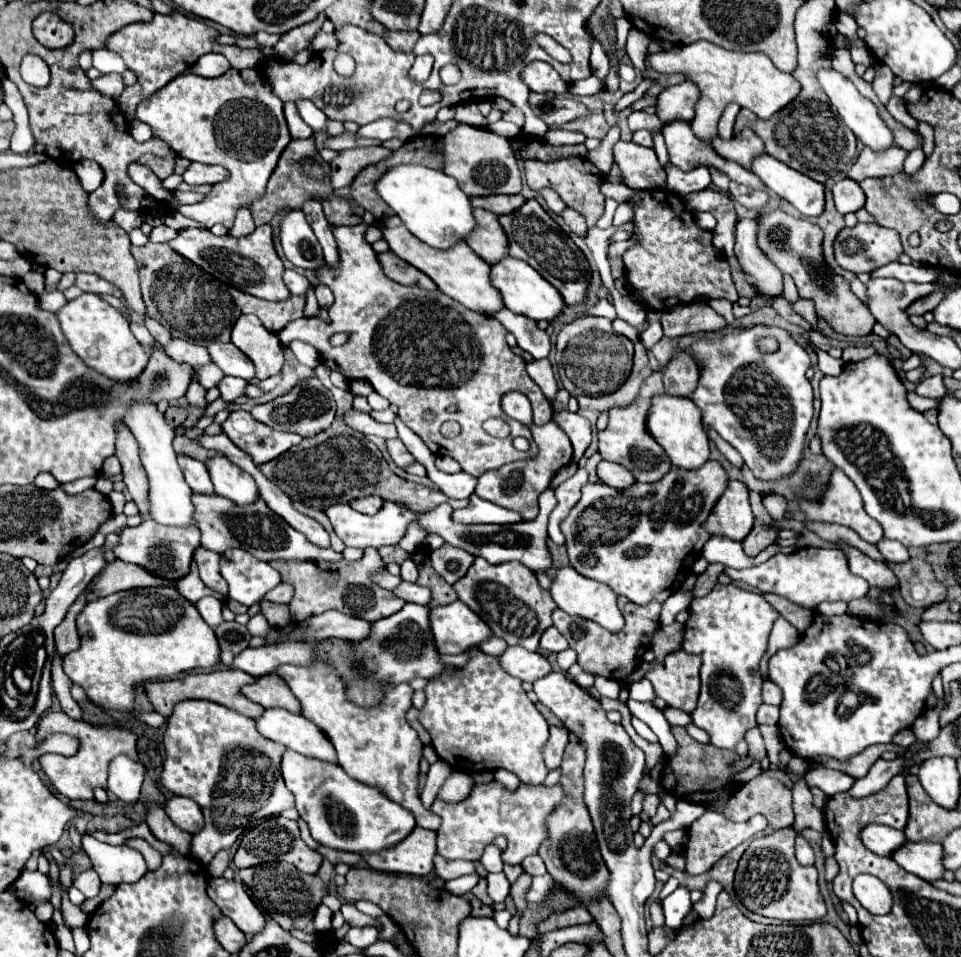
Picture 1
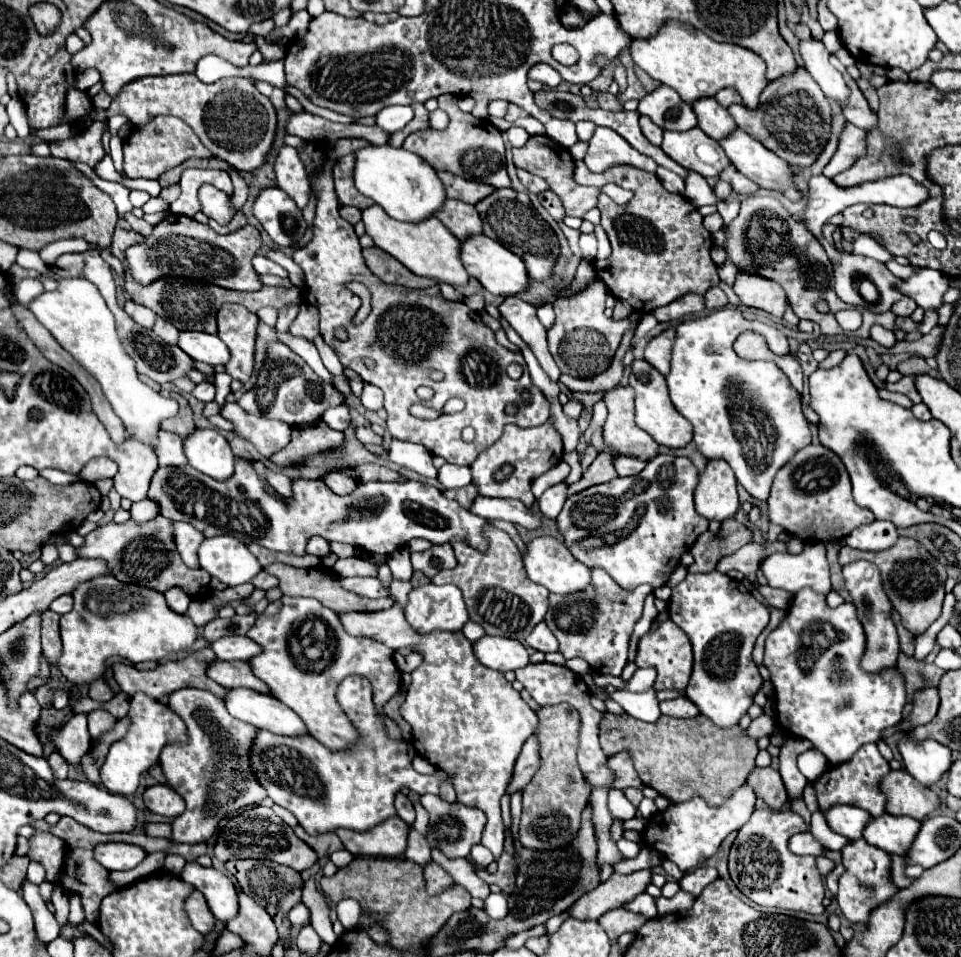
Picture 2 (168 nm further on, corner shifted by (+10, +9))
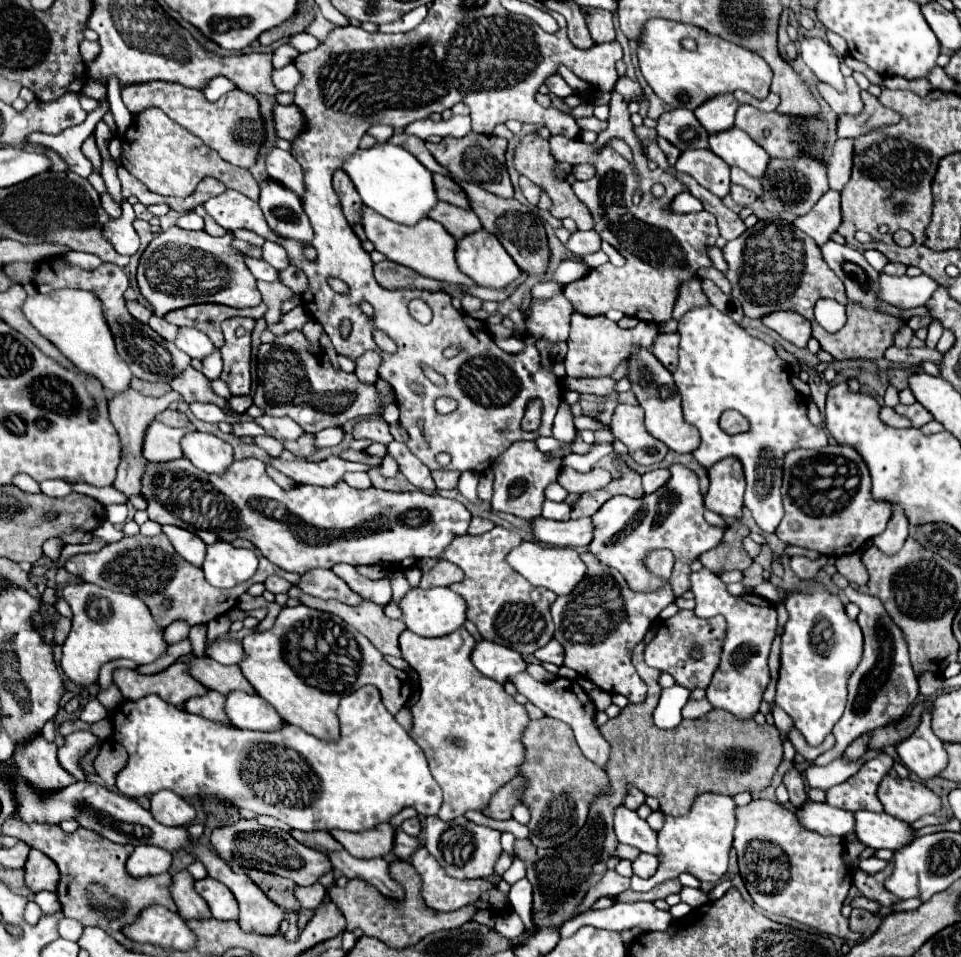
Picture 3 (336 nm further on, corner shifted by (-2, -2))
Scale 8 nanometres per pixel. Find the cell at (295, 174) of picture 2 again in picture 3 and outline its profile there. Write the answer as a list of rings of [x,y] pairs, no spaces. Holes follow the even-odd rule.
[[[272,148],[266,154],[266,170],[268,170],[270,178],[274,178],[280,184],[284,184],[286,188],[294,190],[298,196],[302,194],[302,188],[304,188],[302,168],[296,164],[296,160],[290,156],[290,152]]]

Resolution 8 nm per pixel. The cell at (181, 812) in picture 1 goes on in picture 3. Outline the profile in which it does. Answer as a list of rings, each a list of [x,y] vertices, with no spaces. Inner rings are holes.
[[[160,790],[150,796],[150,812],[164,826],[188,826],[196,810],[170,790]]]

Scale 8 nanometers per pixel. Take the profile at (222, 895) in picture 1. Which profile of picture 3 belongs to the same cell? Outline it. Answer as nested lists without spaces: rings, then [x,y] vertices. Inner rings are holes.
[[[202,878],[194,884],[196,892],[206,900],[210,906],[210,912],[218,920],[238,920],[238,904],[234,900],[234,894],[224,884],[218,884],[216,880]]]

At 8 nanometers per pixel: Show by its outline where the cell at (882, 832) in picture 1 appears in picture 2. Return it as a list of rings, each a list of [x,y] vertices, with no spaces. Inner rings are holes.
[[[834,805],[824,813],[832,831],[856,841],[862,839],[866,825],[872,821],[872,815],[854,805]]]

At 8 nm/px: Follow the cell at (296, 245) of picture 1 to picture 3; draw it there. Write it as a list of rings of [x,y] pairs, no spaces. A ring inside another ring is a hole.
[[[270,178],[260,180],[258,186],[260,186],[258,204],[266,216],[268,226],[280,236],[310,242],[312,228],[298,196],[290,188],[284,188],[280,182]]]

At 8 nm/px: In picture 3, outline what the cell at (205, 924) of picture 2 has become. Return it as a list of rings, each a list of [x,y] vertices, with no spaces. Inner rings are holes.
[[[182,870],[176,872],[172,876],[172,884],[170,884],[170,894],[180,910],[180,916],[184,920],[206,920],[210,918],[210,908],[208,904],[202,900],[202,896],[198,896],[198,892],[194,892],[194,878]]]

